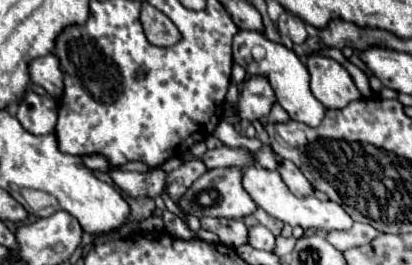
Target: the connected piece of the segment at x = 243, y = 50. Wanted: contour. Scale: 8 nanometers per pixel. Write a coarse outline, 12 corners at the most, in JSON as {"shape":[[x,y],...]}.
{"shape":[[239,31],[233,61],[265,77],[293,121],[321,123],[327,109],[291,49]]}

